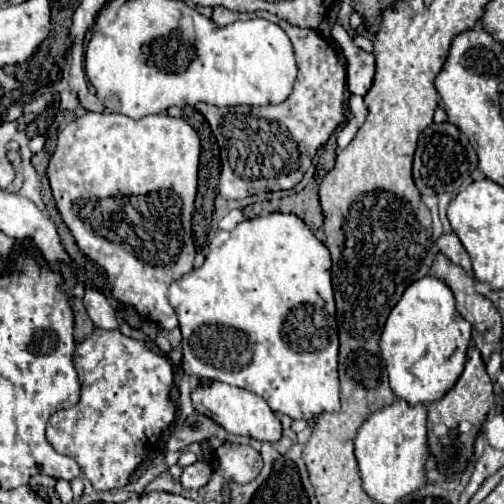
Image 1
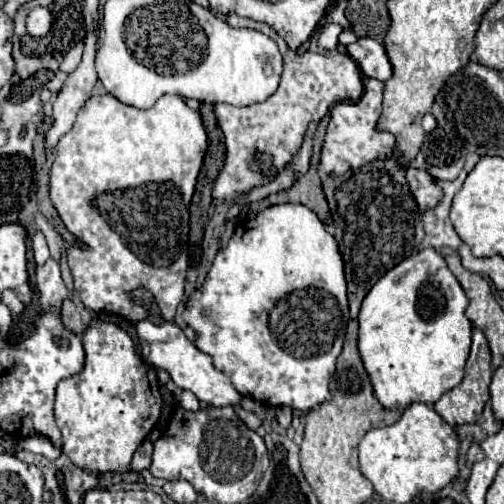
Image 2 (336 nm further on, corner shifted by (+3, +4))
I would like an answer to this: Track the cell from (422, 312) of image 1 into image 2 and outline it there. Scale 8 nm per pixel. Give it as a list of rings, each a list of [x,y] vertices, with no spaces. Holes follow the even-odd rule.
[[[426,247],[414,257],[400,261],[394,269],[390,269],[390,273],[384,273],[374,283],[374,289],[370,289],[370,293],[364,297],[358,315],[358,351],[370,377],[374,397],[384,409],[404,411],[410,403],[416,401],[432,405],[462,381],[472,337],[472,323],[464,315],[466,307],[468,297],[462,285],[454,273],[450,273],[444,257],[434,247]]]

